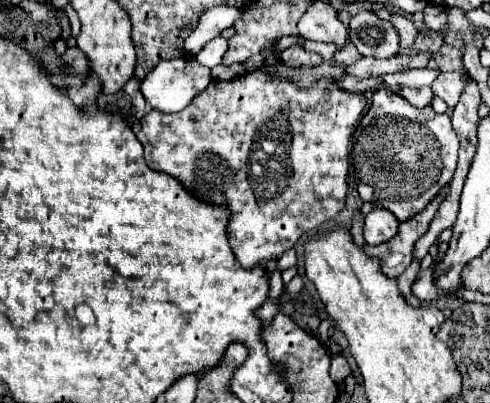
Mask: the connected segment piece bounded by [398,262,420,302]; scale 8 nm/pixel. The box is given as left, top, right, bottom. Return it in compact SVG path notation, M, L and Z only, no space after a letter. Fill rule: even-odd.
M412 262L410 268L398 278L398 292L400 292L406 300L412 300L412 302L414 302L414 298L410 298L410 286L412 286L418 270L420 270L420 262Z

